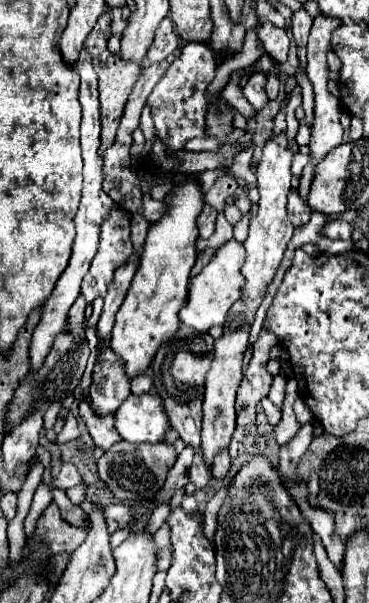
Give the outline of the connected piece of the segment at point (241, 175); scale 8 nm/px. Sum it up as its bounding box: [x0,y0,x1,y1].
[231,149,259,203]

